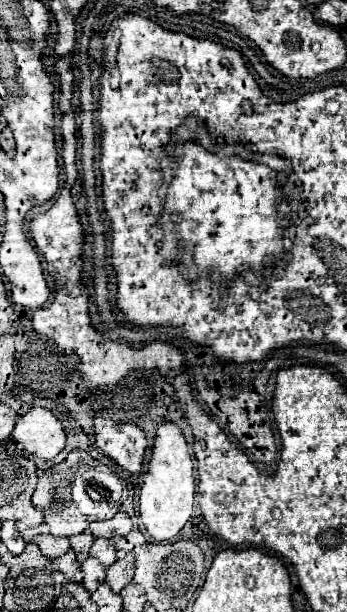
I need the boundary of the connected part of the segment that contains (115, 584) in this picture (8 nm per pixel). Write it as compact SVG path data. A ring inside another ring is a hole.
M127 553L125 557L117 559L117 561L107 569L105 585L111 587L115 593L119 593L125 585L131 583L133 571L135 571L135 557L133 557L133 553Z

